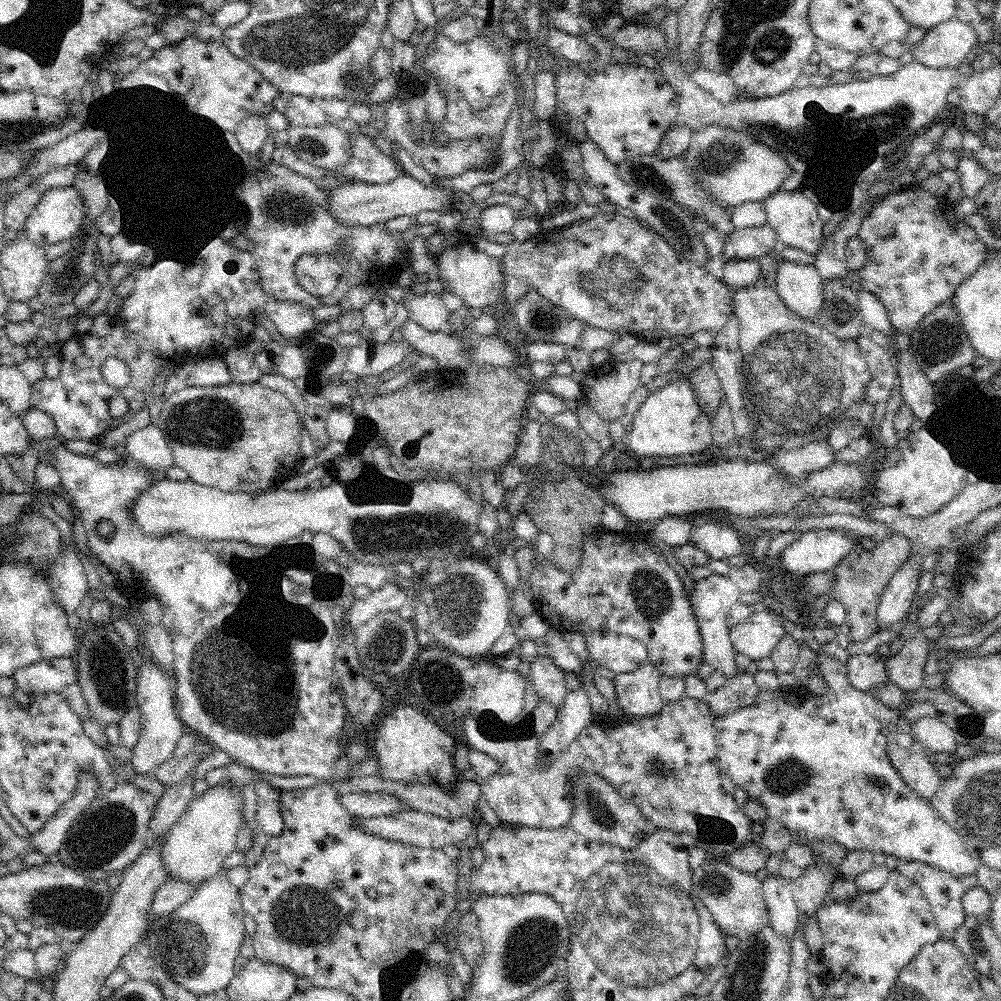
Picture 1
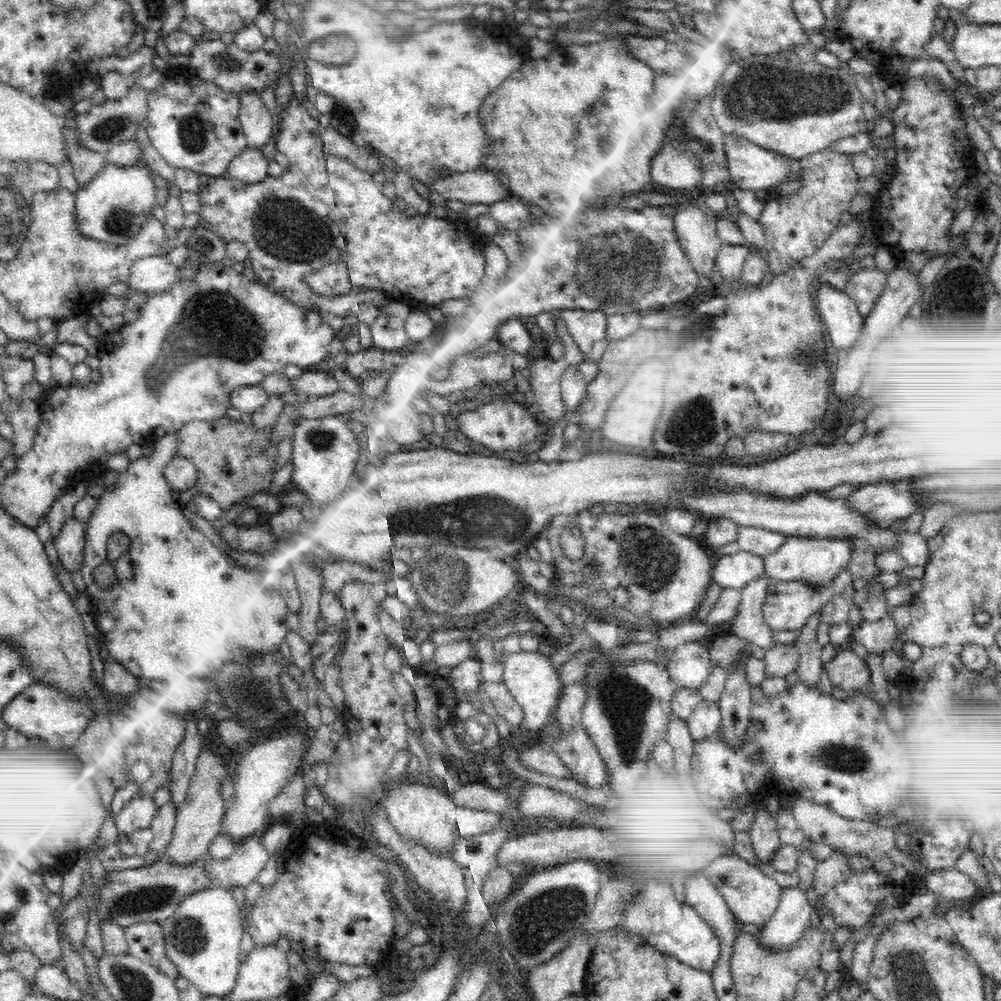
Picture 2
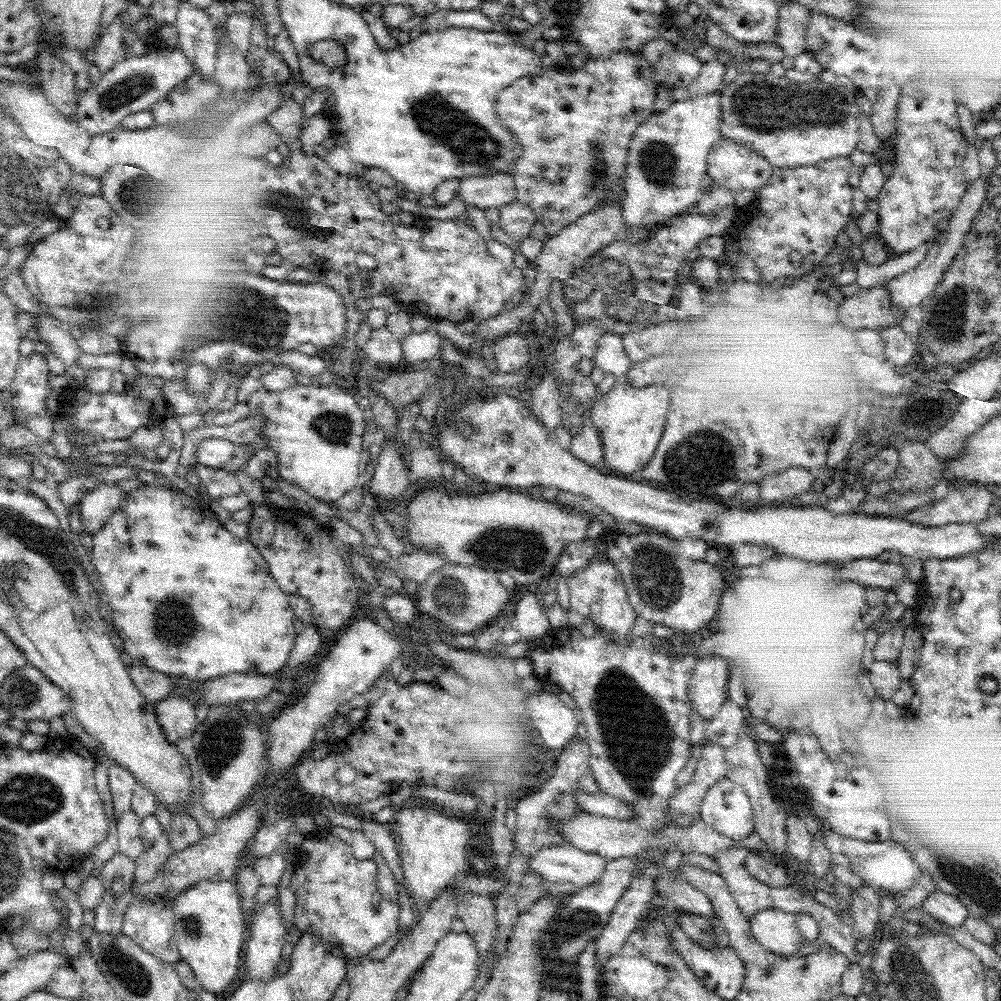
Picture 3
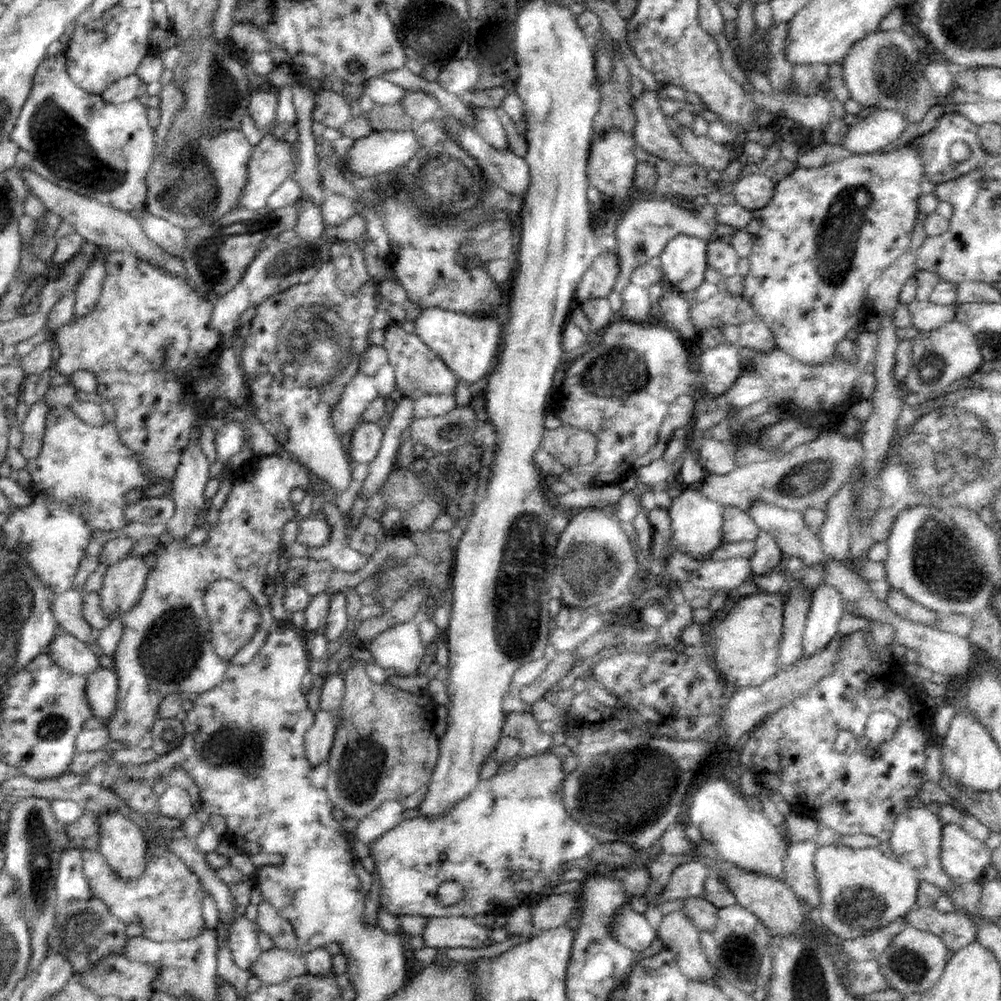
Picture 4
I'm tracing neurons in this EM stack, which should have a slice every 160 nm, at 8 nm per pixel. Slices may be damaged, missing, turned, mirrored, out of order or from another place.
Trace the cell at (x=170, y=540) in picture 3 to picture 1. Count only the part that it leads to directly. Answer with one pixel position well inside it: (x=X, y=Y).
(x=181, y=573)

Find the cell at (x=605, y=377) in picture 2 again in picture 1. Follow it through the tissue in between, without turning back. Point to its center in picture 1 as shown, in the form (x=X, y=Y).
(x=608, y=388)

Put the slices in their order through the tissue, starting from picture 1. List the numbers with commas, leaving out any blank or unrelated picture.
1, 4, 2, 3

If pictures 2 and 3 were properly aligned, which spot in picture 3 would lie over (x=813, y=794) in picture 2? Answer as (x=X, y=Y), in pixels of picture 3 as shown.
(x=824, y=819)

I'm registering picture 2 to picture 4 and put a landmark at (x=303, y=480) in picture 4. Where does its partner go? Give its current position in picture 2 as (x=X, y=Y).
(x=472, y=297)

